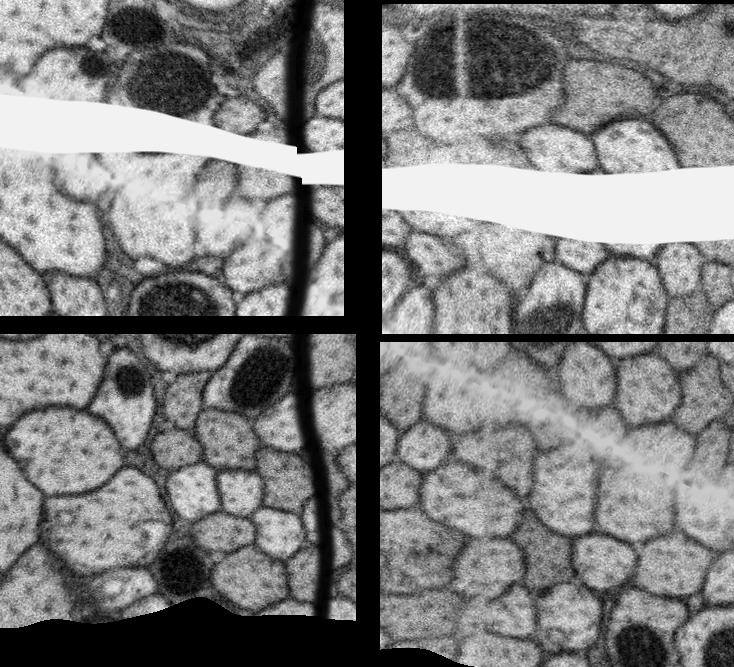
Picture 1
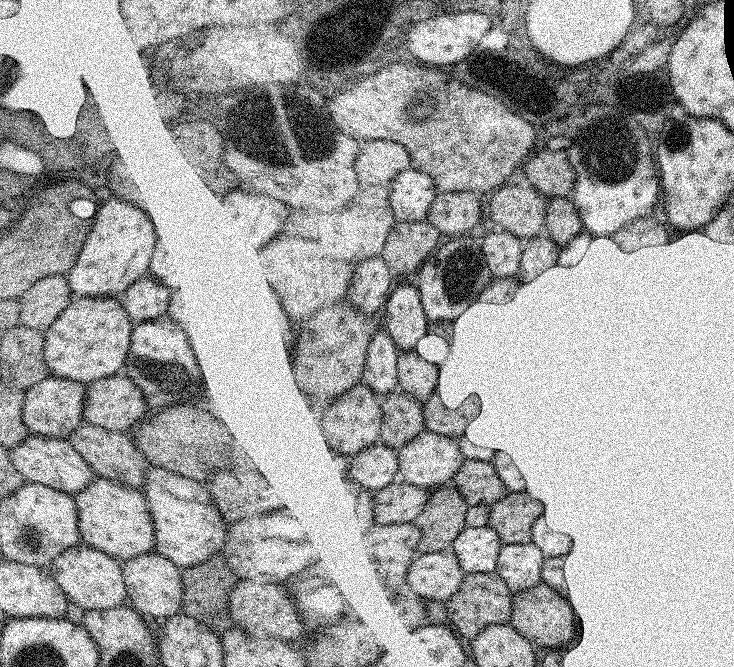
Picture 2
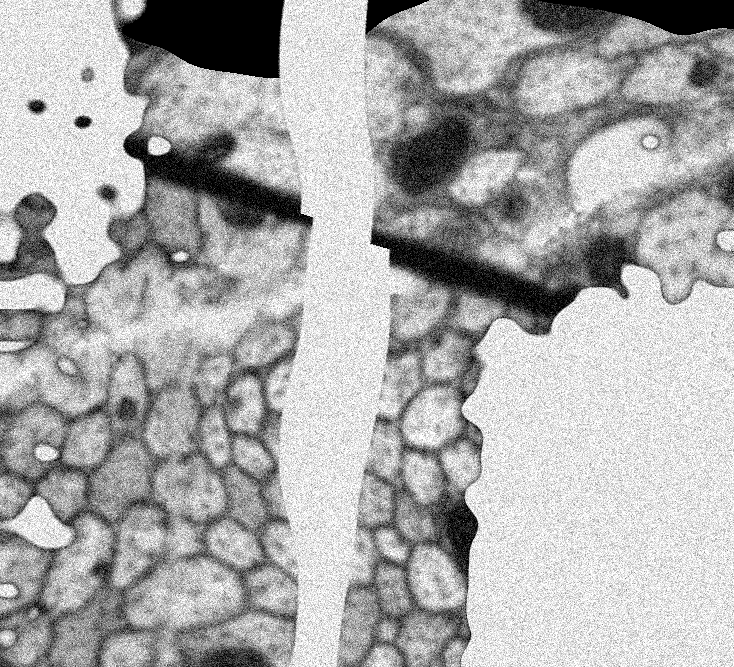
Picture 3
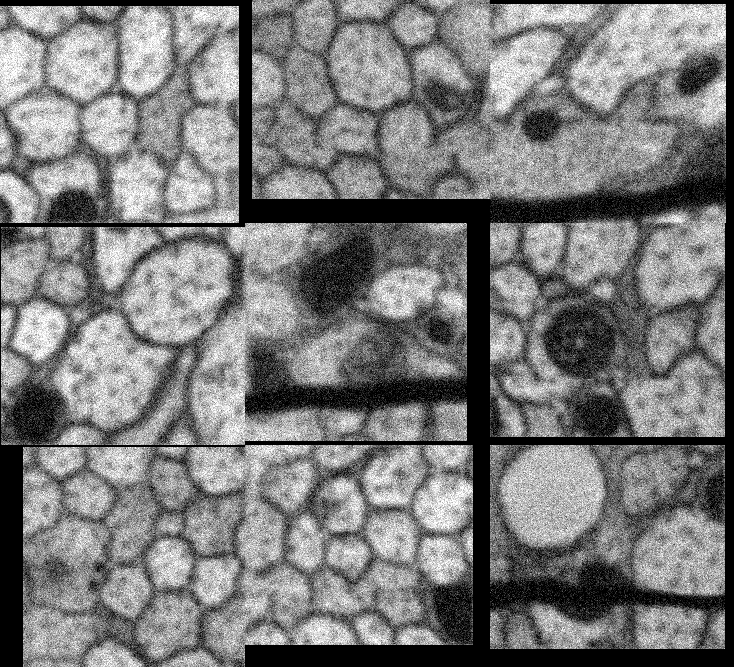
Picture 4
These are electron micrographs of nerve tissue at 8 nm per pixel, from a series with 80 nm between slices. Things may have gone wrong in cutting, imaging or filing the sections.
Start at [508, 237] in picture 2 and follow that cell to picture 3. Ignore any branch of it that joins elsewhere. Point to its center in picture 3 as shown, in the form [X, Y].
[448, 360]

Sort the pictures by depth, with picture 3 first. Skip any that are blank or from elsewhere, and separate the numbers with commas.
3, 4, 1, 2

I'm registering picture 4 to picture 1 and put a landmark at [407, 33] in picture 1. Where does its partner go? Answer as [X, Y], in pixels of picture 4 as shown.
[295, 353]

